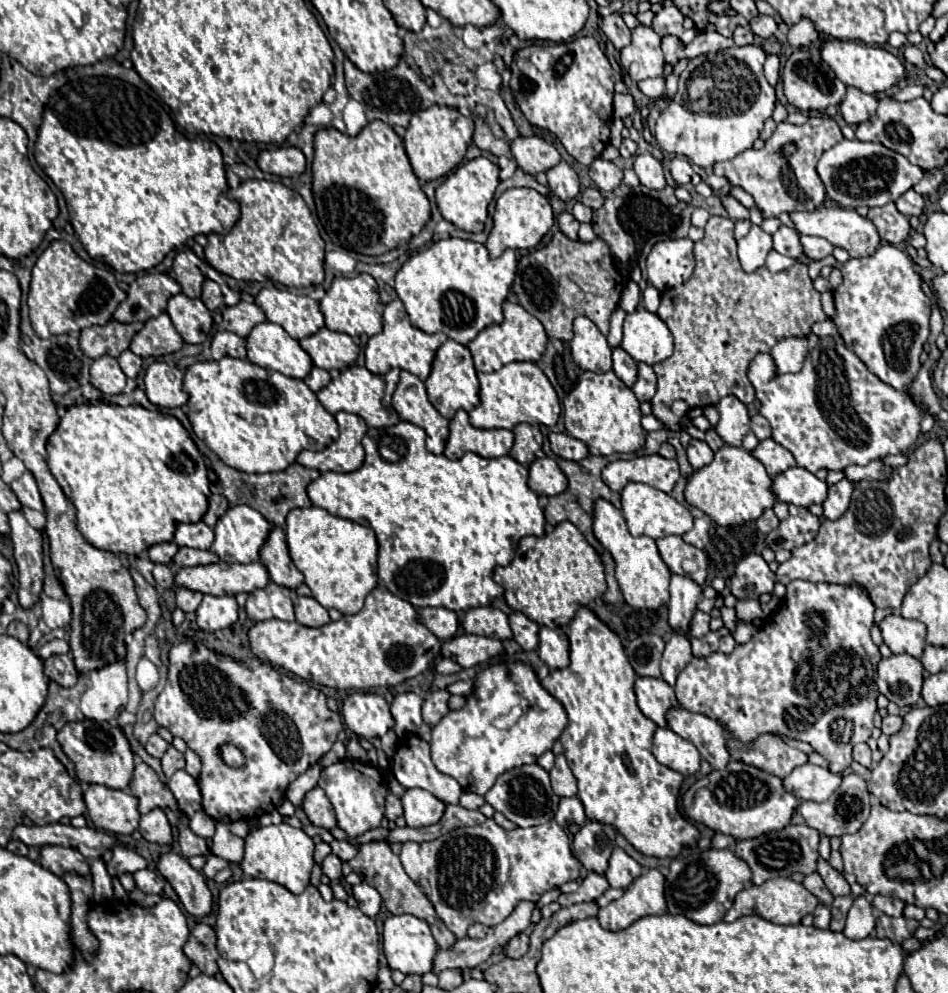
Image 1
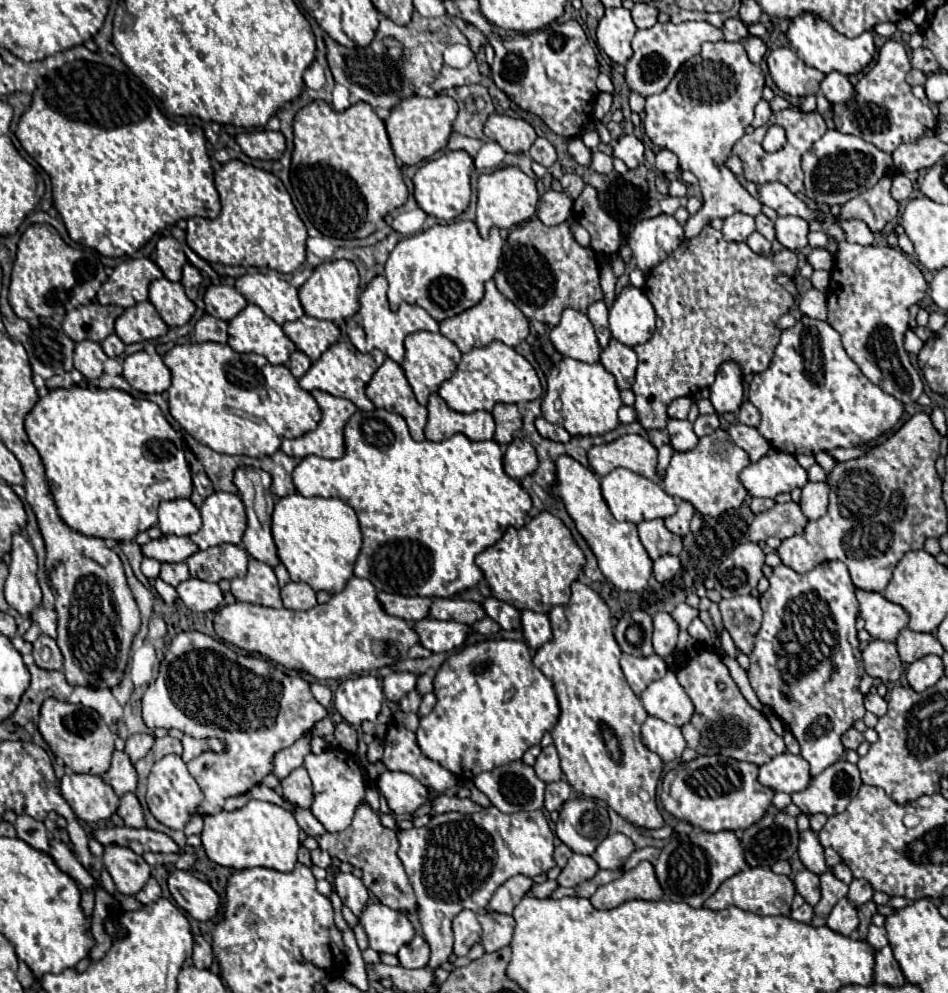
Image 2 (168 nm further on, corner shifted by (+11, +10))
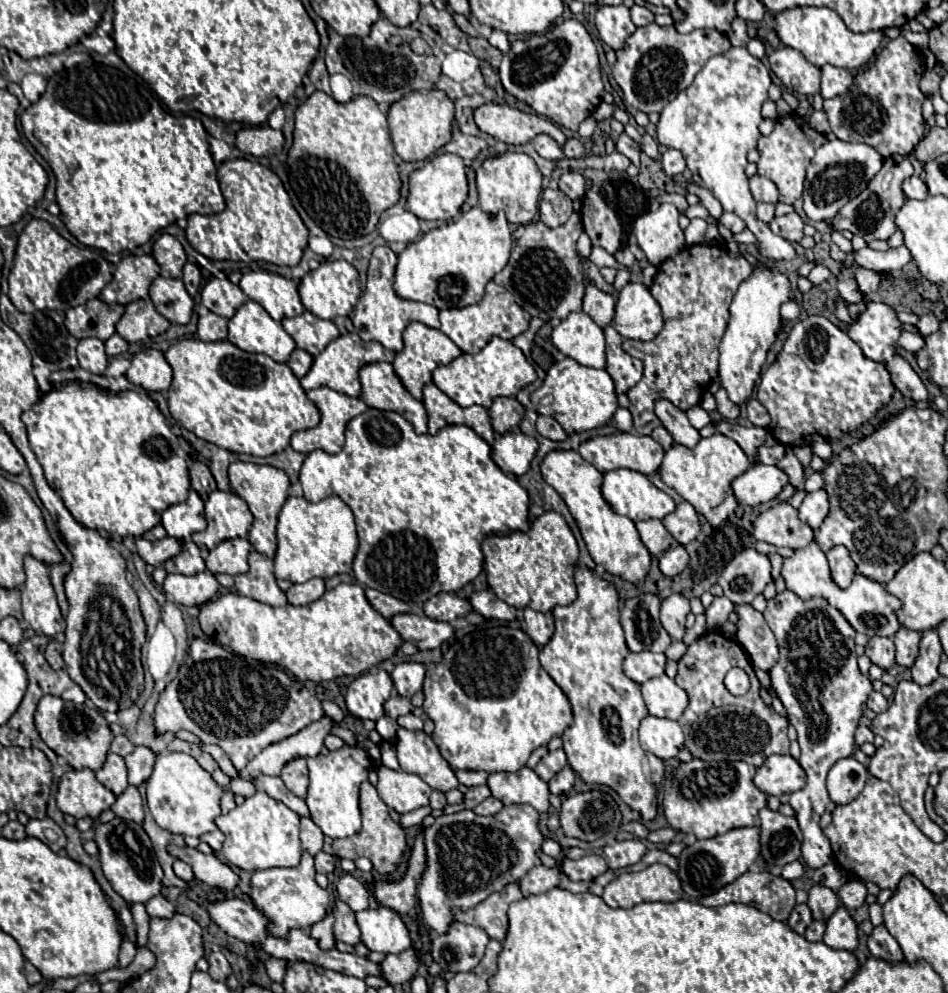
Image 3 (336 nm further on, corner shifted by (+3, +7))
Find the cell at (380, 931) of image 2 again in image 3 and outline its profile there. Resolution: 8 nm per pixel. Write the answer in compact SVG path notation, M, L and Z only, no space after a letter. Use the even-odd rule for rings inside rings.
M380 906L362 910L356 912L356 920L362 930L362 942L374 952L400 954L412 946L410 930L392 908Z

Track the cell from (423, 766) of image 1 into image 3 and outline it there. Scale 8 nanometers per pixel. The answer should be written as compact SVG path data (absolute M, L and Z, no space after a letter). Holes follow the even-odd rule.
M398 728L396 732L396 754L400 768L404 772L420 776L430 788L448 792L458 788L458 778L450 764L442 758L438 746L424 730L404 730Z

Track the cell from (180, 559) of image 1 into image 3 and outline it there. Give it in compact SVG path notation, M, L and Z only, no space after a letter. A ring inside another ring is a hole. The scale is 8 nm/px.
M170 536L162 538L162 540L154 540L154 542L148 542L144 538L136 538L136 550L146 564L160 566L166 560L178 556L184 550L184 546L182 546L182 540L170 538Z

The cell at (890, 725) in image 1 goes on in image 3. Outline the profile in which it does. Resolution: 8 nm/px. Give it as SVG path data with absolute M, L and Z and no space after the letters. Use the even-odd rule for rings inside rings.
M872 692L870 698L868 698L868 708L876 714L882 714L882 712L888 710L888 700L880 692Z

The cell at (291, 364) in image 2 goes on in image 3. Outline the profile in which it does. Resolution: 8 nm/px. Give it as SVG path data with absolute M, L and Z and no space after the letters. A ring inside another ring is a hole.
M294 350L292 356L290 356L290 360L288 360L288 366L290 366L292 372L296 374L296 378L302 378L302 376L310 370L312 362L314 362L314 358L312 358L308 352L304 352L304 350Z

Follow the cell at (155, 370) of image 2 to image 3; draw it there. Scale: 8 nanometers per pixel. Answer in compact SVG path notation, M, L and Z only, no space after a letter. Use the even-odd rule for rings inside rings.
M148 348L132 358L126 378L148 392L166 392L172 384L172 368L160 350Z

